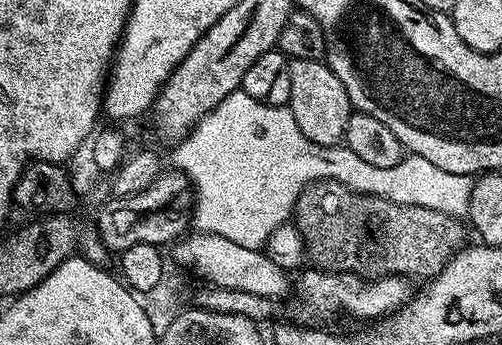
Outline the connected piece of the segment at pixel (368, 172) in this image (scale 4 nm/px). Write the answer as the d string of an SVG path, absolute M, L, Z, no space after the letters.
M242 90L227 96L227 100L207 112L196 128L176 143L172 150L172 165L189 178L195 195L191 202L191 215L197 225L194 227L200 233L221 236L223 240L231 240L252 250L264 247L275 228L286 225L294 217L296 201L314 182L332 179L341 182L354 194L374 194L400 206L431 208L431 212L443 212L443 216L464 219L469 213L475 181L474 175L447 172L431 164L431 160L423 160L423 156L418 154L402 157L395 168L375 168L375 164L367 164L367 160L355 156L355 152L348 148L334 148L307 140L307 136L299 132L299 124L295 124L295 116L288 106L259 104L259 100L251 100L251 96Z

